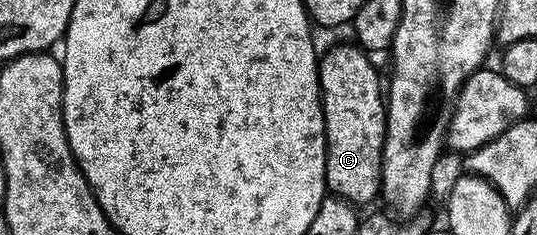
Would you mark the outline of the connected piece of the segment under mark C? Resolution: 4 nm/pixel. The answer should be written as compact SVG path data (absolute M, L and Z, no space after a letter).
M359 44L336 45L323 50L318 61L320 106L324 112L326 171L324 183L331 196L357 207L380 197L380 172L384 166L384 140L388 134L386 89L369 54Z

